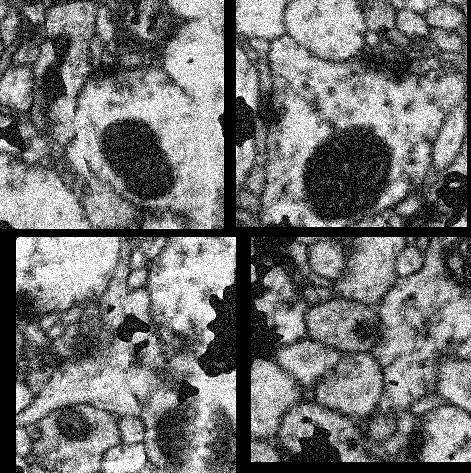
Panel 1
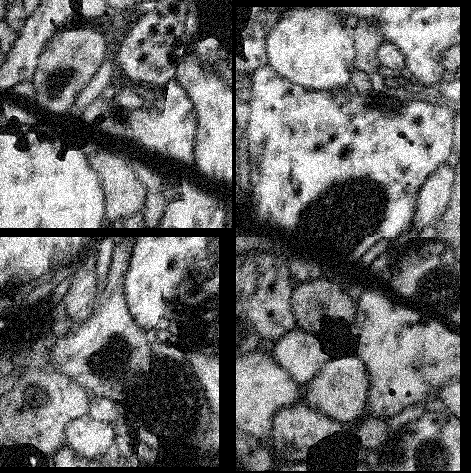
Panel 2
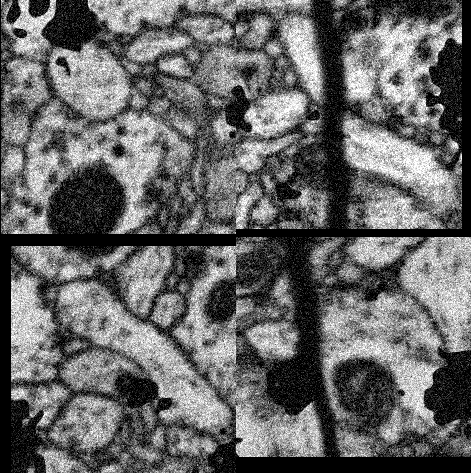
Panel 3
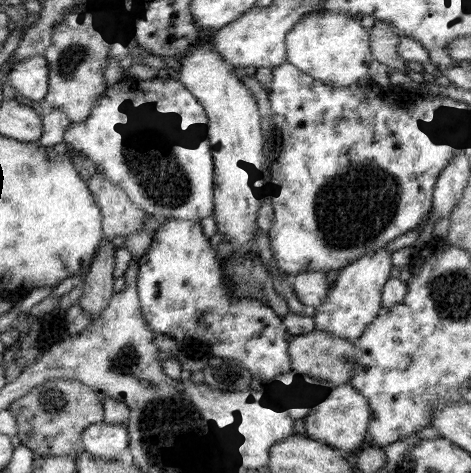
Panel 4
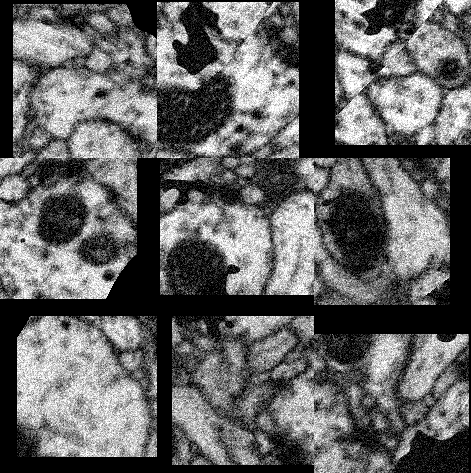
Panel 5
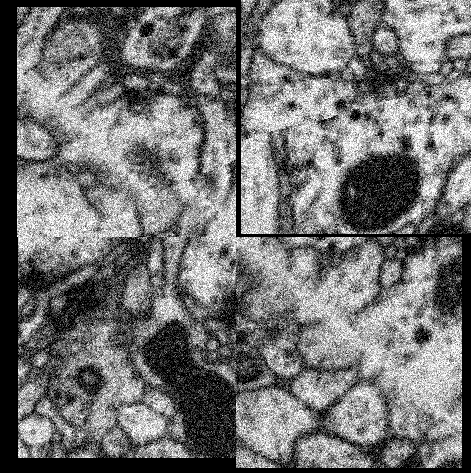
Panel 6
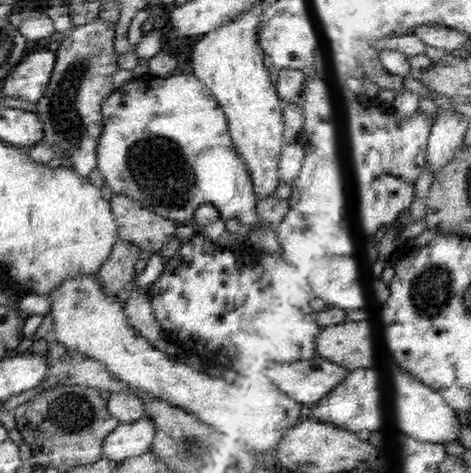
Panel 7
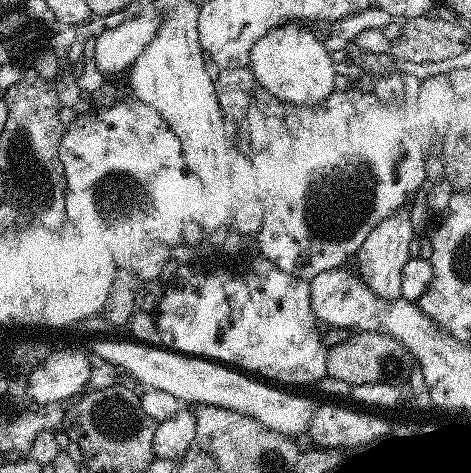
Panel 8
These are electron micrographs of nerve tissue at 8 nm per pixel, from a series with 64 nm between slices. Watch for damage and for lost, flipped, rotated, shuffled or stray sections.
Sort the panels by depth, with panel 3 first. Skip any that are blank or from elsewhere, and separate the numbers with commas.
3, 8, 7, 5, 1, 4, 2, 6

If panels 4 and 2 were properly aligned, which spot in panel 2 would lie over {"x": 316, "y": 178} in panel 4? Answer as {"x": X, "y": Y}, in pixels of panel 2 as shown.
{"x": 292, "y": 201}

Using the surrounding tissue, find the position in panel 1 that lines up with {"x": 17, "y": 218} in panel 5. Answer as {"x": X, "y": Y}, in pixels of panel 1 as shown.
{"x": 431, "y": 284}

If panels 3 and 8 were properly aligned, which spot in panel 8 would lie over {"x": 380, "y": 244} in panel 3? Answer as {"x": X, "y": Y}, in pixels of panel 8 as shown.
{"x": 112, "y": 52}

